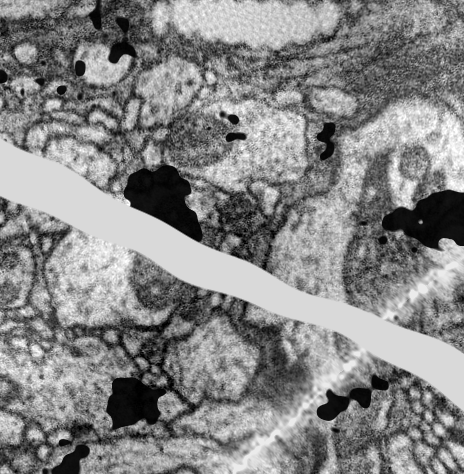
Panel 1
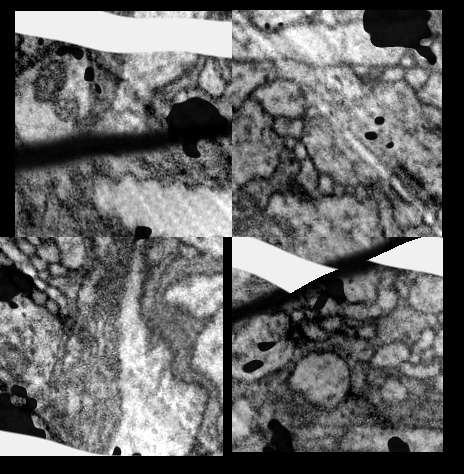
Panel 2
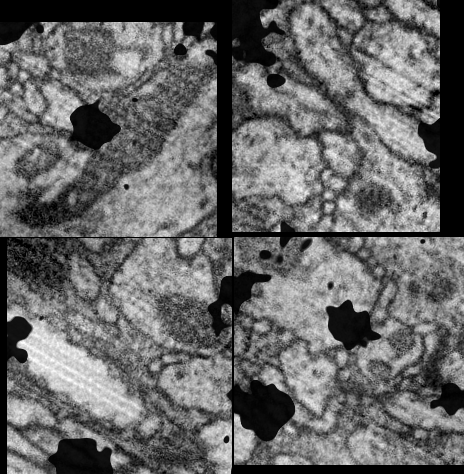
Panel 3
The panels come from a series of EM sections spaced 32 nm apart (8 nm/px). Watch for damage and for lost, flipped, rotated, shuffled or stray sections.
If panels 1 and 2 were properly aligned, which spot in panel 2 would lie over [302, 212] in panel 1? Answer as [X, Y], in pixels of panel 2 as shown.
[177, 61]

